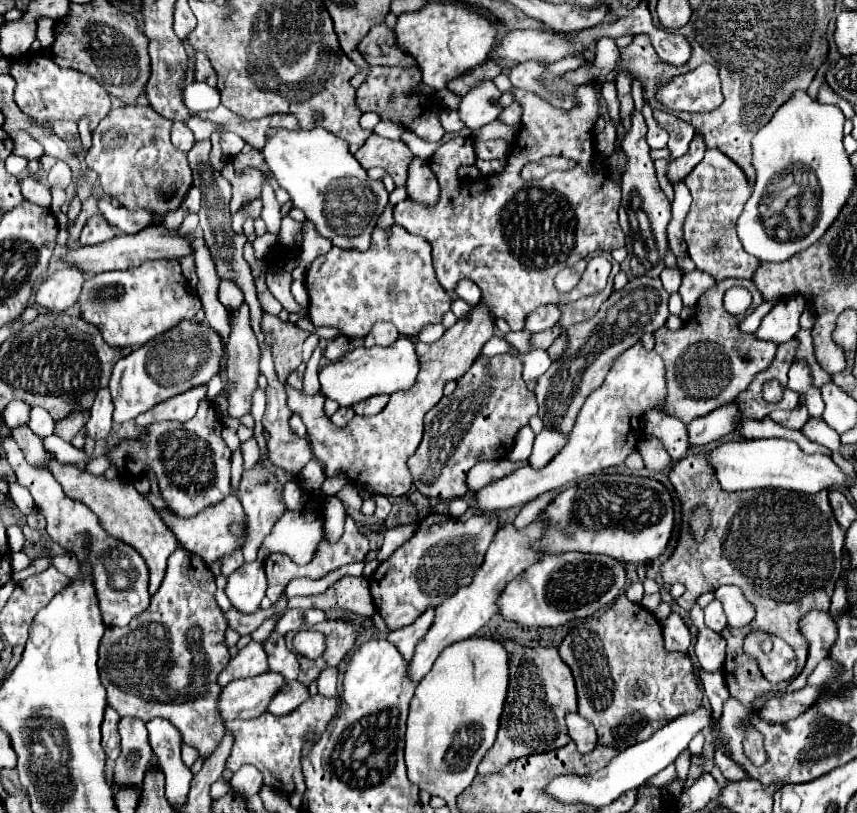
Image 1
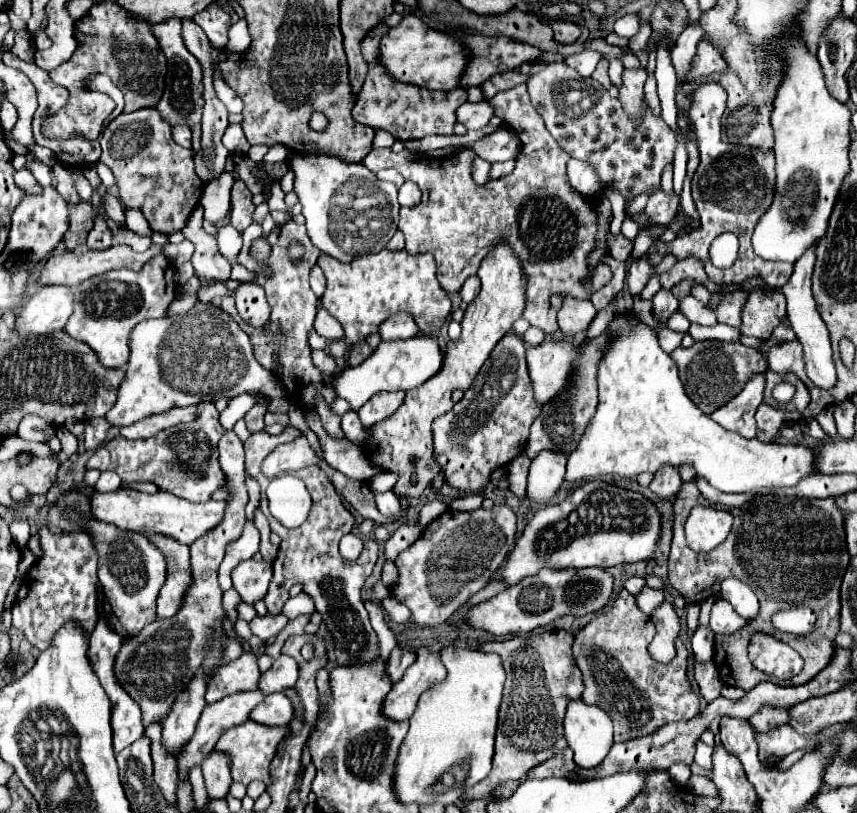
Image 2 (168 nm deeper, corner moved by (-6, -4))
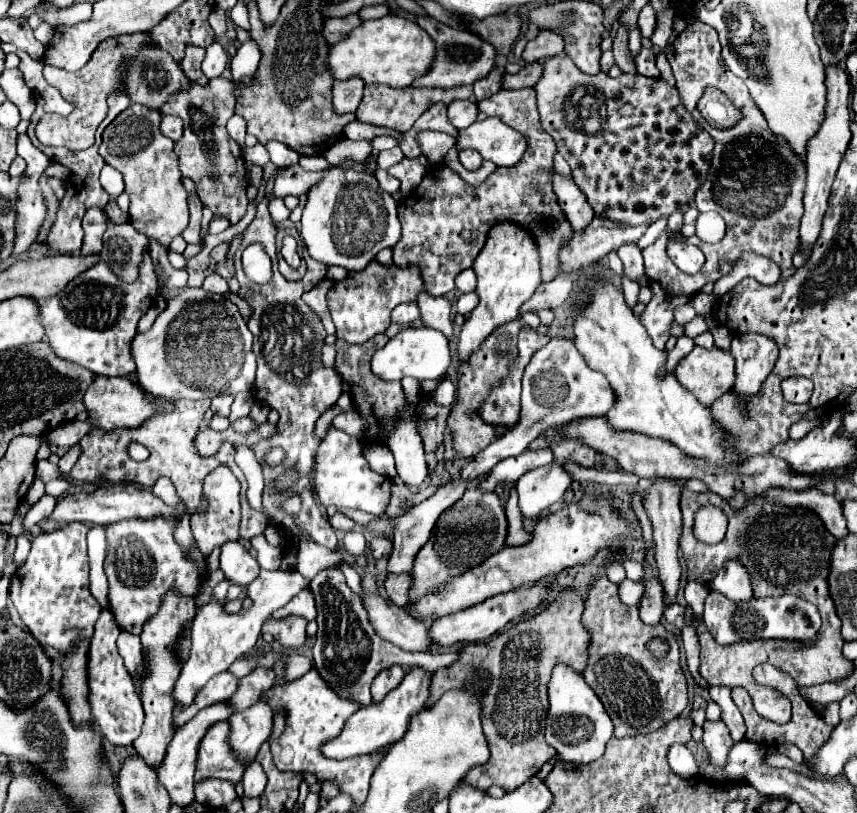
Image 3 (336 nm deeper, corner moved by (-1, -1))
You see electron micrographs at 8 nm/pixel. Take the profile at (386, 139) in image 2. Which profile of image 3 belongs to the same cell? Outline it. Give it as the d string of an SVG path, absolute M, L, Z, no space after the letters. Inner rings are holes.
M342 138L336 144L332 144L326 152L324 158L332 166L340 166L346 160L352 162L364 162L372 154L372 142L370 140L348 140Z

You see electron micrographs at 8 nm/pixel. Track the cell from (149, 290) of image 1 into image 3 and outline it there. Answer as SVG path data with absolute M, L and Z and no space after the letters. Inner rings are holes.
M148 252L134 284L118 280L108 264L98 262L82 272L78 280L72 280L58 296L40 302L40 320L46 328L46 340L56 356L76 362L98 376L126 376L136 370L130 356L130 340L136 334L138 320L152 306L156 294L158 282Z

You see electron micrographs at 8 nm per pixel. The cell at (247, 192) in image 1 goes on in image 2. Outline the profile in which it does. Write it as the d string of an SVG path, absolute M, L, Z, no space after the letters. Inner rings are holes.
M235 181L233 191L231 191L231 225L243 233L251 223L251 215L253 215L253 201L251 201L251 193L247 191L247 187L243 187L243 183Z

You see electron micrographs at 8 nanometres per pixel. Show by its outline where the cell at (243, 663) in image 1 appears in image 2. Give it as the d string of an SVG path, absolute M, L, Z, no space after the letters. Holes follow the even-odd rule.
M243 653L239 659L235 659L233 663L227 663L213 675L207 687L205 703L215 703L231 693L253 691L257 689L259 677L261 673L257 667L257 657L253 653Z

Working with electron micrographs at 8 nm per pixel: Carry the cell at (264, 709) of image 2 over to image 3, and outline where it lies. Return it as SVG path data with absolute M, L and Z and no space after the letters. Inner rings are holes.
M256 702L254 706L234 712L228 722L230 722L230 746L238 754L242 762L252 762L258 748L262 742L270 736L272 732L272 716L274 710L264 702Z

